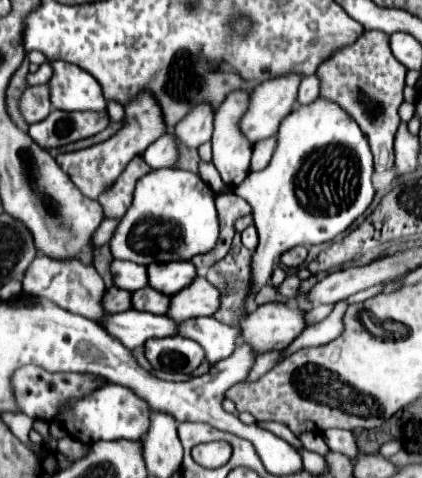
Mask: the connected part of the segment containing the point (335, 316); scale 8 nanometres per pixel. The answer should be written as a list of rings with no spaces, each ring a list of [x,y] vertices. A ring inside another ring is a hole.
[[[338,302],[330,312],[330,316],[318,322],[318,334],[306,334],[306,340],[294,340],[292,352],[306,346],[322,346],[336,340],[344,332],[344,322],[342,322],[344,312],[346,312],[346,302]]]

